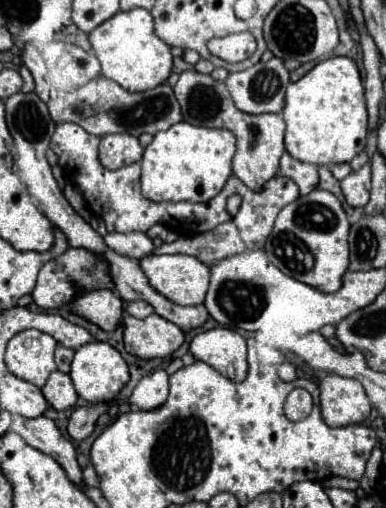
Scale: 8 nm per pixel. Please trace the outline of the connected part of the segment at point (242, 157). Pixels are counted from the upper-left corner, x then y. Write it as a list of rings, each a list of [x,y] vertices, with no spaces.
[[[183,71],[179,75],[177,85],[173,87],[177,101],[181,103],[183,119],[191,125],[203,125],[203,127],[219,127],[229,129],[237,139],[237,151],[233,155],[231,169],[233,173],[249,187],[249,189],[261,189],[265,181],[269,181],[277,169],[279,169],[279,157],[285,151],[283,133],[285,123],[281,115],[275,113],[261,113],[261,115],[249,115],[235,107],[225,83],[215,81],[211,75],[203,75],[197,71]]]

